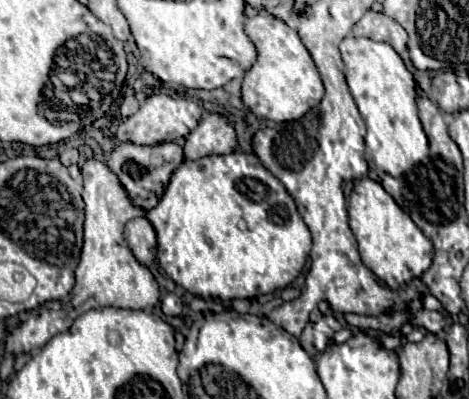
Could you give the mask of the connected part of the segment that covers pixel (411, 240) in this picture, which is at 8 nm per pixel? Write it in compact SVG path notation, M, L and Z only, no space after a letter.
M368 177L356 181L348 199L348 223L358 241L362 263L390 289L398 289L430 267L434 257L432 241L414 225L414 221L396 205L384 187Z

